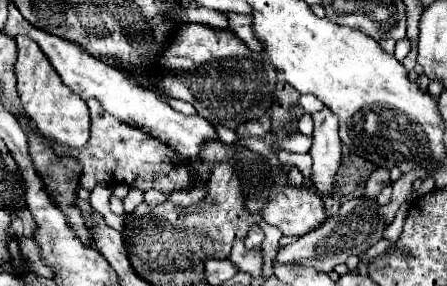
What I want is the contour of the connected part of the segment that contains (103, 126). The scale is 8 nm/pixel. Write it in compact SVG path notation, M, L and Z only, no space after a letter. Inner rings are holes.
M90 98L86 102L92 116L92 132L86 146L82 148L70 148L62 144L54 146L56 154L78 158L78 162L82 164L80 184L86 190L94 190L98 184L106 186L126 184L130 188L140 188L144 192L156 188L164 194L192 188L192 176L188 172L188 164L180 154L170 150L170 146L166 146L164 142L158 142L158 138L150 138L150 134L146 134L144 130L138 130L136 126L130 126L120 118L108 114L96 98Z

